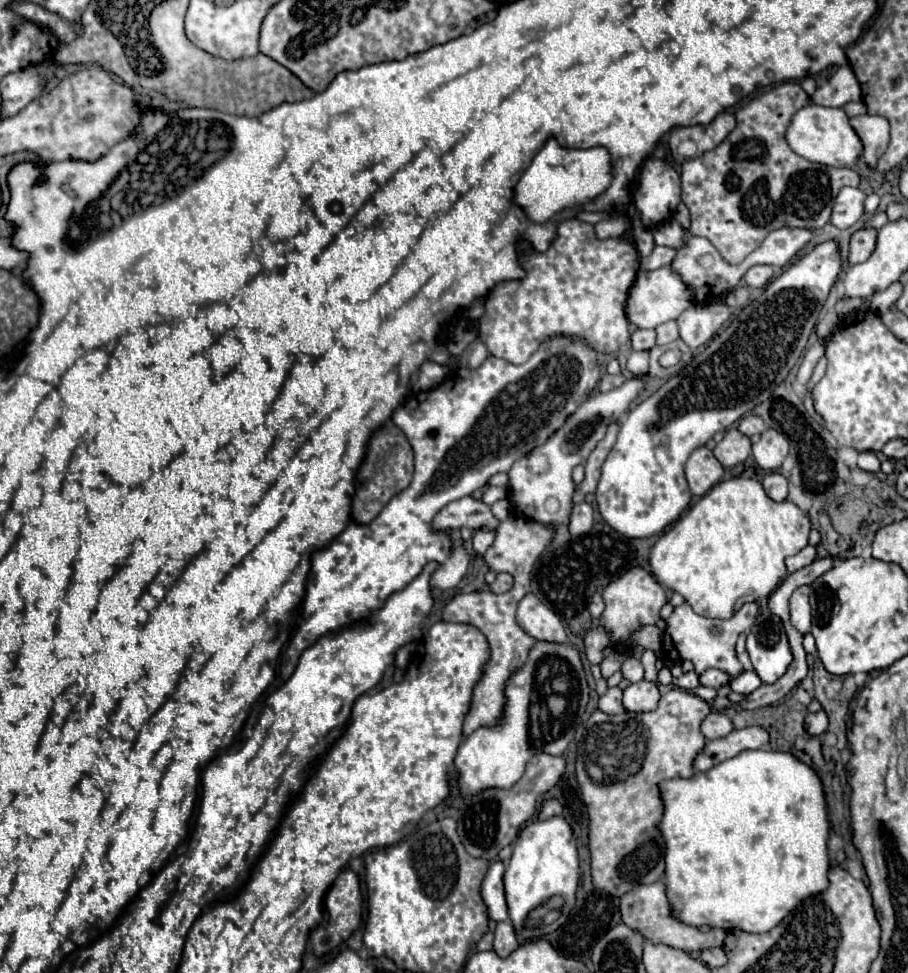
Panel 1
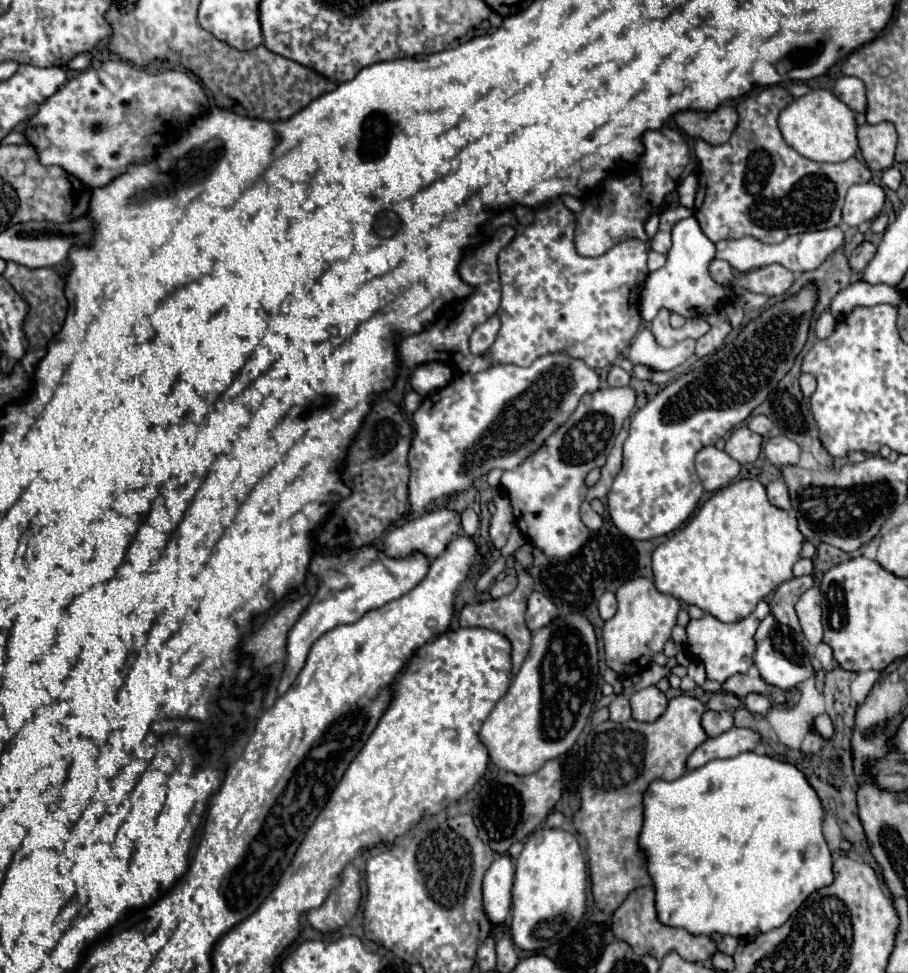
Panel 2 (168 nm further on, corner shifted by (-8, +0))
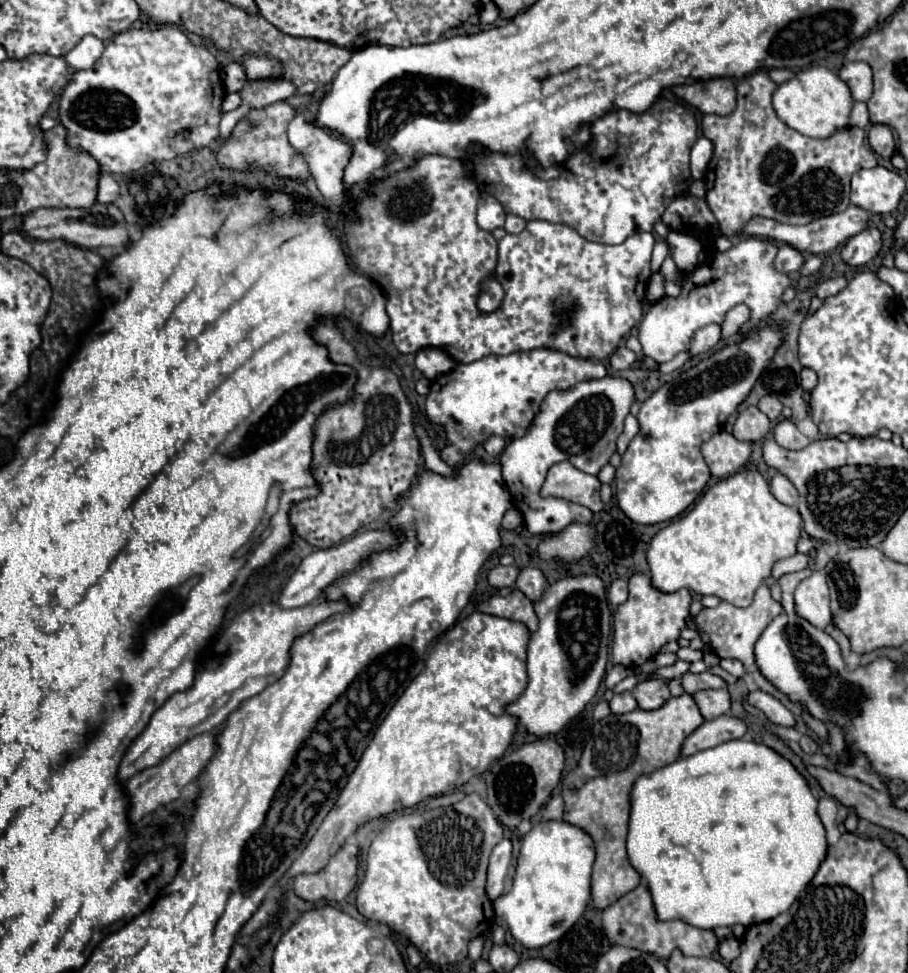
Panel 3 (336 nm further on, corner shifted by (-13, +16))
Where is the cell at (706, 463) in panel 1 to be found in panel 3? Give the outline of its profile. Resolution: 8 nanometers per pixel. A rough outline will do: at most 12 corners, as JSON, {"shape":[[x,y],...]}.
{"shape":[[728,432],[702,444],[716,478],[728,478],[750,458],[752,444]]}

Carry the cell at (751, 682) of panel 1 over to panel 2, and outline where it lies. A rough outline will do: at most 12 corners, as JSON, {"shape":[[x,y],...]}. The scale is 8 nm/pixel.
{"shape":[[761,694],[745,696],[745,706],[755,714],[765,714],[771,700]]}

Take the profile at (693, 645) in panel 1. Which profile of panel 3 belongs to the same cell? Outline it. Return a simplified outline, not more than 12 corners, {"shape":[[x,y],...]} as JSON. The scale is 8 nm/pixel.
{"shape":[[762,584],[750,606],[720,602],[696,624],[720,658],[754,664],[758,636],[782,612]]}

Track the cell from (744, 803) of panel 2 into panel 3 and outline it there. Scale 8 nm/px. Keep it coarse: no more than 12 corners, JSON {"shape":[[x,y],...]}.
{"shape":[[728,740],[634,782],[658,920],[786,912],[826,856],[818,800]]}

